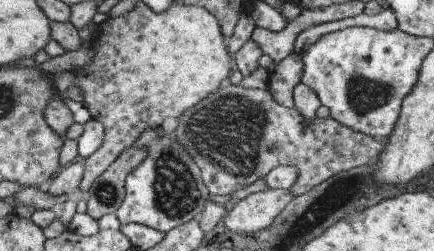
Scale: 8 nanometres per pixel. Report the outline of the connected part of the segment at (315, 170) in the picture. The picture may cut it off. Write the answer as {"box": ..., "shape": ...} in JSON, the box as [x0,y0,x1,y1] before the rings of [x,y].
{"box":[169,80,383,196],"shape":[[[227,80],[221,83],[217,90],[181,113],[177,118],[175,130],[169,136],[188,152],[191,160],[200,170],[200,177],[206,191],[213,196],[215,194],[231,195],[235,190],[249,186],[256,179],[264,178],[272,168],[281,165],[293,165],[299,168],[301,182],[309,180],[309,182],[321,184],[335,174],[335,170],[333,170],[335,164],[341,164],[341,170],[355,166],[353,156],[351,156],[353,152],[355,152],[355,162],[359,166],[369,160],[375,160],[383,148],[377,139],[340,125],[330,116],[307,121],[294,106],[287,108],[277,104],[268,89],[246,88],[241,84],[230,84]]]}

